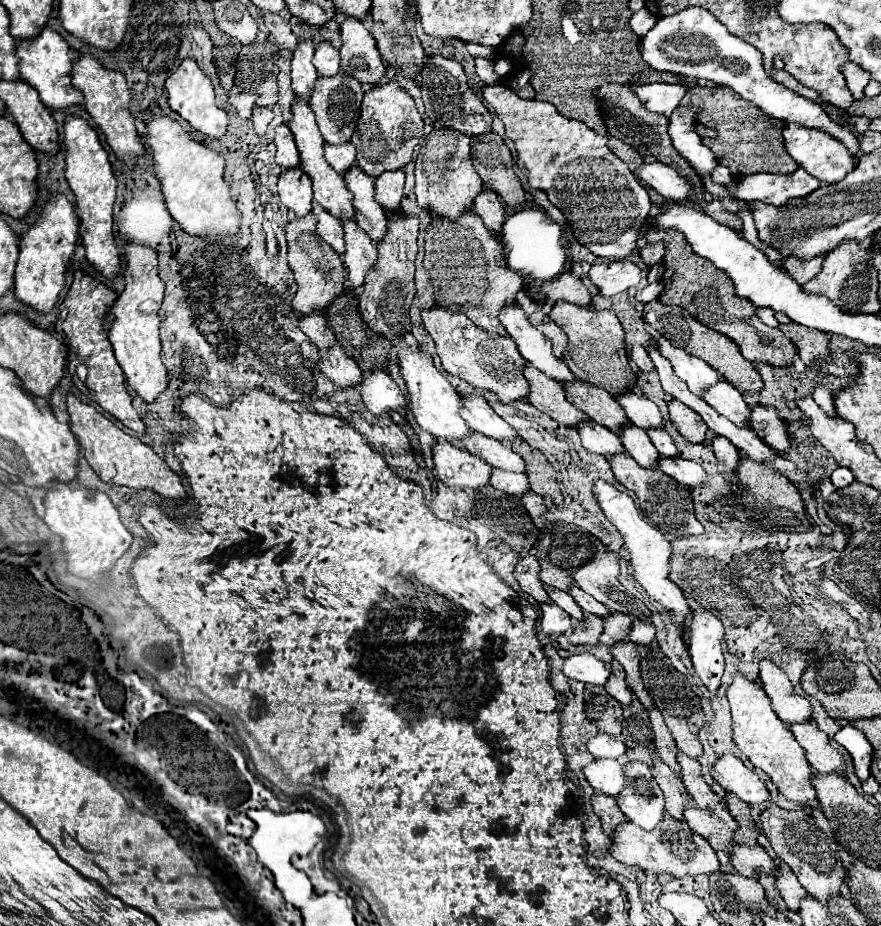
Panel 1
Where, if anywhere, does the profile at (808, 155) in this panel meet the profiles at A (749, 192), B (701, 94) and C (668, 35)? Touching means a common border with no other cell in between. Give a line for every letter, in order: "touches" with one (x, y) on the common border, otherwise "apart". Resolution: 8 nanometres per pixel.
A: touches (811, 174)
B: touches (785, 147)
C: touches (825, 132)

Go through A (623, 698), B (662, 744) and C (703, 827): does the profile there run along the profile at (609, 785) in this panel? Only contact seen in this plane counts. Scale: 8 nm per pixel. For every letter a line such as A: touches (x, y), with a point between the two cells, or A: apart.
A: apart
B: apart
C: apart

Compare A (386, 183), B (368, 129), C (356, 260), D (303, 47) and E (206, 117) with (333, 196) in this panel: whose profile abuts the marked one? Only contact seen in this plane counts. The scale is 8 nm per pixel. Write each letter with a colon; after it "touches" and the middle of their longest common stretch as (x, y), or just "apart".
A: apart
B: apart
C: touches (345, 216)
D: touches (302, 98)
E: apart

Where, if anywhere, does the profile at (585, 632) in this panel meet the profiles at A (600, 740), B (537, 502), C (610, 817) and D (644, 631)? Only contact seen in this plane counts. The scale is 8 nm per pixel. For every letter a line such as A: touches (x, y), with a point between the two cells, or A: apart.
A: apart
B: apart
C: apart
D: apart

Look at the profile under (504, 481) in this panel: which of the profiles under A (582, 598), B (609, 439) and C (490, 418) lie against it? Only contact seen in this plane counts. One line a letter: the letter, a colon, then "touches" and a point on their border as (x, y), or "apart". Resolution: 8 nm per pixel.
A: apart
B: apart
C: apart

